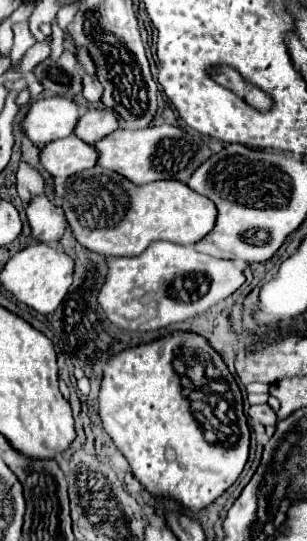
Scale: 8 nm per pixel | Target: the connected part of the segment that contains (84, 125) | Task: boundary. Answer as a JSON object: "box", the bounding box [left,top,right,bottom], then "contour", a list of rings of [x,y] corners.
{"box":[74,108,118,144],"contour":[[[92,108],[78,118],[74,136],[84,140],[86,144],[94,144],[96,140],[102,140],[106,134],[114,132],[116,128],[118,128],[118,118],[116,114],[112,114],[112,110]]]}

